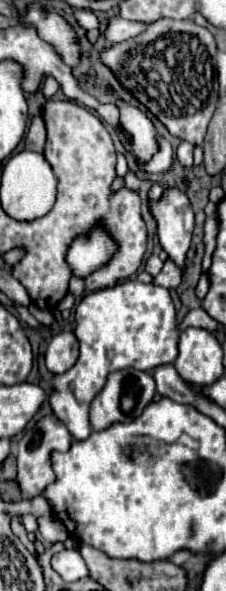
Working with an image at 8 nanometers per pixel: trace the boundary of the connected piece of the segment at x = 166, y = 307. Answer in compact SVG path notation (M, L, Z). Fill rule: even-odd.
M128 279L114 287L94 291L80 301L76 307L74 335L80 341L80 357L72 369L50 381L52 393L48 401L72 437L82 441L92 433L88 421L90 403L106 385L108 373L128 367L150 371L156 365L174 363L180 333L176 329L176 309L168 289Z

